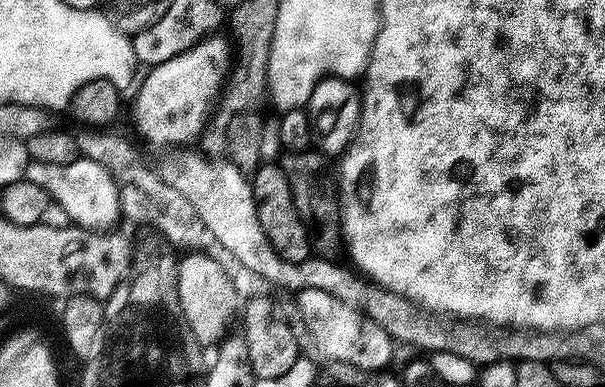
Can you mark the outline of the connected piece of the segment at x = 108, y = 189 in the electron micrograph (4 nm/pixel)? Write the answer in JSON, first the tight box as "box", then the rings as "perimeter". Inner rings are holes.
{"box":[24,155,130,240],"perimeter":[[[83,155],[71,166],[41,165],[40,162],[33,161],[24,179],[36,186],[42,201],[49,203],[50,200],[61,207],[61,212],[65,215],[65,227],[85,232],[85,235],[95,237],[96,240],[126,235],[125,226],[130,223],[124,209],[126,185],[120,177],[116,177],[111,166],[98,164]]]}

